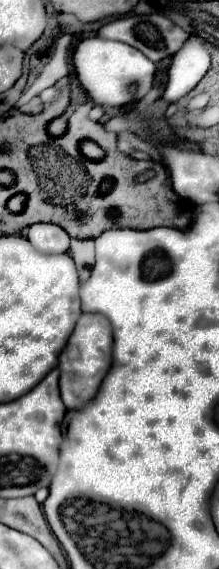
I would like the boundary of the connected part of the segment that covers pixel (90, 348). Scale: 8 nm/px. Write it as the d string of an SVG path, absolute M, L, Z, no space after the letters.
M83 313L79 321L75 323L75 329L65 345L65 349L59 355L59 387L61 387L61 399L67 409L79 409L87 401L91 401L103 381L103 375L107 373L111 365L111 323L101 313Z

